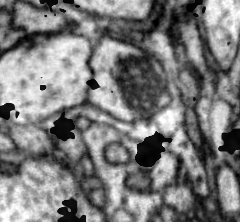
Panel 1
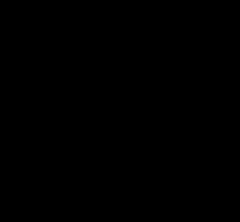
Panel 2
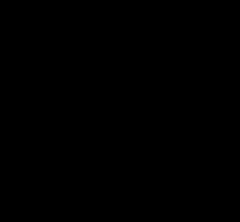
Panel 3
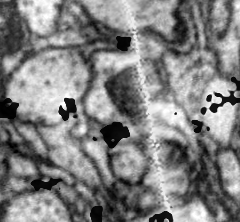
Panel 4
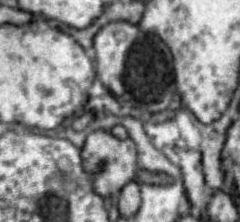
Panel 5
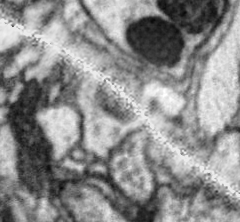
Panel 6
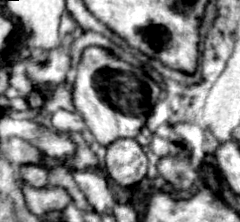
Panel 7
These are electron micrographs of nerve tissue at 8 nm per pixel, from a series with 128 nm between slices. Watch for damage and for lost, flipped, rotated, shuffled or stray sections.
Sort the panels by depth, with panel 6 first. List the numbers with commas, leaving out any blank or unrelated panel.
6, 7, 4, 1, 5

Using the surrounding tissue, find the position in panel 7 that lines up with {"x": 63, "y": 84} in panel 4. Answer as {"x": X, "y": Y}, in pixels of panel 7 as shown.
{"x": 57, "y": 78}

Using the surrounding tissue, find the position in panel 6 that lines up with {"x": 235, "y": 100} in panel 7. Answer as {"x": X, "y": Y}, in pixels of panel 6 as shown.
{"x": 225, "y": 96}

